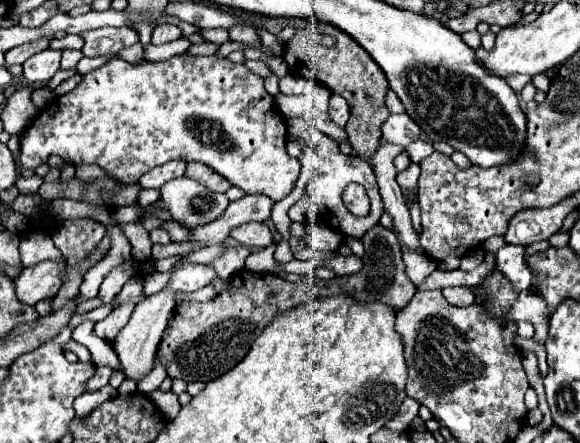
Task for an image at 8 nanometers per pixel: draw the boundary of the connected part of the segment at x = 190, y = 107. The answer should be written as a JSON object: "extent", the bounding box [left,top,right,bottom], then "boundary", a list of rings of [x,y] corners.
{"extent":[17,52,301,202],"boundary":[[[187,52],[165,62],[143,62],[137,66],[123,58],[113,58],[101,68],[85,74],[75,90],[55,98],[43,108],[19,138],[17,162],[21,170],[35,170],[45,164],[49,156],[57,154],[73,166],[97,164],[123,184],[135,184],[143,174],[171,160],[185,160],[213,168],[245,194],[263,194],[279,202],[293,190],[301,172],[301,162],[291,158],[285,150],[285,118],[277,110],[275,98],[265,92],[263,78],[227,58],[195,58]]]}

